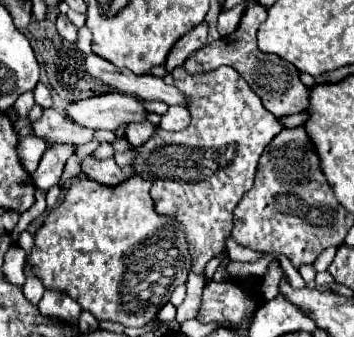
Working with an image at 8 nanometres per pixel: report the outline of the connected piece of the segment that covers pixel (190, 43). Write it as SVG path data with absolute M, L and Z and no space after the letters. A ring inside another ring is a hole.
M203 21L201 25L197 25L197 27L193 27L191 33L183 35L183 37L173 45L171 53L167 55L167 61L165 61L167 71L171 73L175 67L183 65L185 59L187 59L193 51L197 51L197 49L201 49L203 45L207 45L207 35L209 35L209 25L207 25L205 21Z

